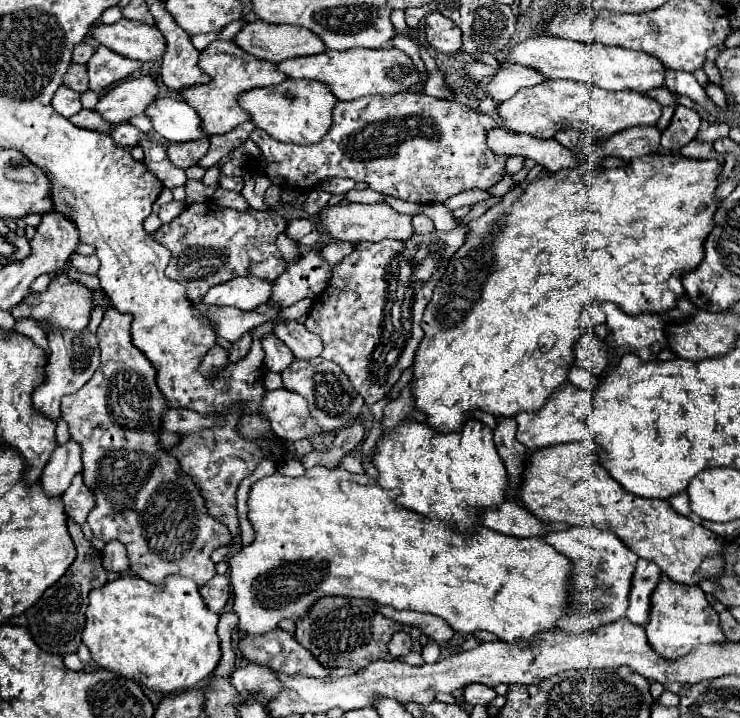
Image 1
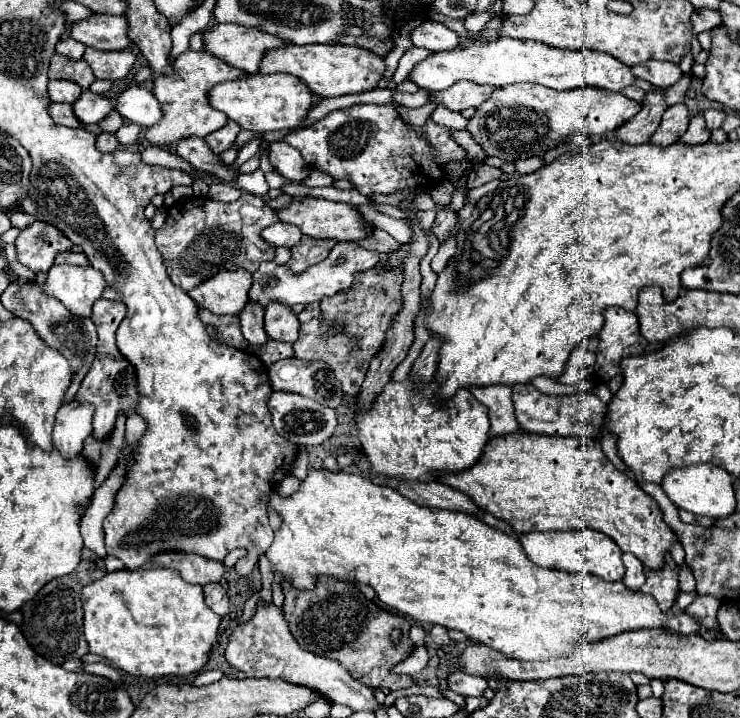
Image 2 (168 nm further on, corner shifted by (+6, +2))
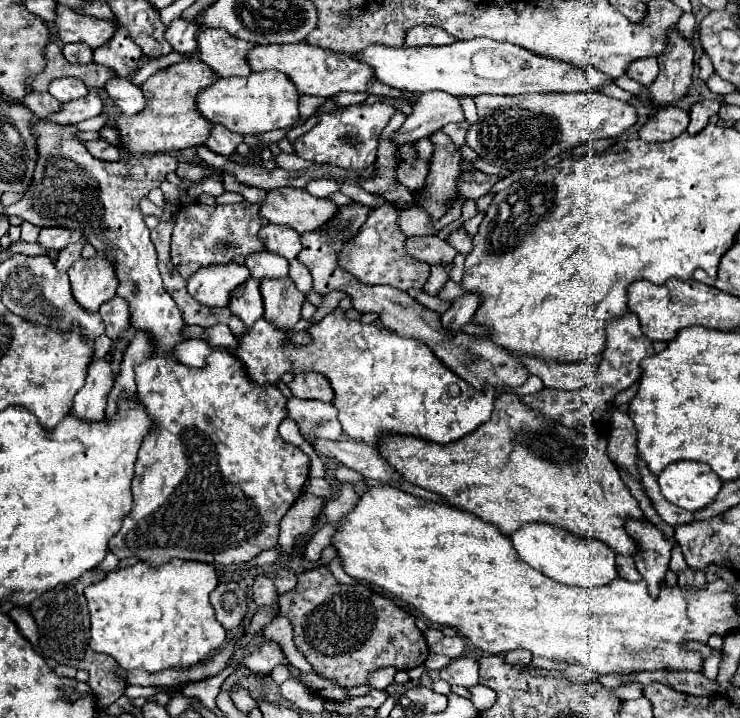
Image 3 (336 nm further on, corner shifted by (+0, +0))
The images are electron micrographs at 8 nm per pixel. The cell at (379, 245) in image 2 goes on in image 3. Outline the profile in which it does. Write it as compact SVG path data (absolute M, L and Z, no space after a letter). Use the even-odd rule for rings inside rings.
M434 235L434 237L410 237L408 253L412 253L414 257L420 257L422 261L426 261L430 265L446 267L452 263L456 249Z

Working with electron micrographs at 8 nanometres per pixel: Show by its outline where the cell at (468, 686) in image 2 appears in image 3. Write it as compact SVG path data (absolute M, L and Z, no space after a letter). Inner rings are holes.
M454 659L450 665L440 669L440 677L450 685L472 687L478 685L478 661L476 659Z

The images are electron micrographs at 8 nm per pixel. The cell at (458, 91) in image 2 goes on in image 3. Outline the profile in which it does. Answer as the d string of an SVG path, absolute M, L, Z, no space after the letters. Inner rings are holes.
M440 91L424 93L414 103L412 113L406 117L402 127L394 133L392 143L396 149L404 143L416 143L418 139L432 135L432 131L438 131L452 121L464 121L460 99Z

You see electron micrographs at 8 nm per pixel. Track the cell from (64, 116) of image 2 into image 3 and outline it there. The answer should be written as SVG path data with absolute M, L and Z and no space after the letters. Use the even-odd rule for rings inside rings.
M30 91L26 97L24 97L24 105L34 113L38 115L40 119L50 115L52 111L58 111L60 109L60 103L46 91L46 93L38 93L38 91Z

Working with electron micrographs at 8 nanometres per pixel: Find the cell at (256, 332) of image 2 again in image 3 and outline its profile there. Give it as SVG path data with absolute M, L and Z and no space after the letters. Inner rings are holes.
M250 277L242 285L238 285L232 291L230 303L228 303L230 311L234 315L238 315L246 327L252 327L264 315L264 307L262 305L264 303L262 303L260 287L258 287L258 281L254 277Z

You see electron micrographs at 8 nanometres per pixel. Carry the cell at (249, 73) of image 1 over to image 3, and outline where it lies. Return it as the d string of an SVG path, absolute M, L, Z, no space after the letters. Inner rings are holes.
M198 59L180 61L174 63L154 75L150 75L142 83L142 93L146 99L146 107L136 115L120 115L116 119L116 131L118 131L118 149L138 155L138 153L170 153L170 151L182 151L188 147L204 145L204 139L208 137L210 123L198 115L196 111L196 95L212 85L216 81L216 73L210 71L208 65L200 63Z

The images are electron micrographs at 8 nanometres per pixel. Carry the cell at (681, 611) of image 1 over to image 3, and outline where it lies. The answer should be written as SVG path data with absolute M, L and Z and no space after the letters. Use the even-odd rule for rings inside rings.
M628 519L624 527L630 539L634 539L636 543L636 569L648 583L648 593L656 597L660 593L658 587L668 571L672 543L664 537L662 529L658 529L648 519Z

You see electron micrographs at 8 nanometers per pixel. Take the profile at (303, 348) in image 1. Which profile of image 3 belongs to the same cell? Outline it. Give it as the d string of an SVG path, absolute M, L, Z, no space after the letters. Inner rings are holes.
M286 275L282 279L262 279L260 293L264 299L264 317L280 329L292 329L300 319L304 293Z

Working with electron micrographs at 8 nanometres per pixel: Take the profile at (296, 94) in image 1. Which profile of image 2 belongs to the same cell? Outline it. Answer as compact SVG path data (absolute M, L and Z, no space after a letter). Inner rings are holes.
M256 73L246 79L218 83L208 93L210 105L214 105L214 109L220 109L222 113L226 113L242 129L250 129L250 131L258 131L258 133L300 127L306 121L310 109L314 107L312 97L314 97L314 93L310 89L306 89L302 79L296 79L294 75L284 75L284 73L280 73L280 75Z

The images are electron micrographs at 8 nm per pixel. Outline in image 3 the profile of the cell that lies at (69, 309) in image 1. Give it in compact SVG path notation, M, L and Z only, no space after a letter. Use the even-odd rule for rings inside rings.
M102 251L90 259L78 259L68 269L68 275L74 299L86 311L98 311L102 303L110 301L116 295L118 277L114 271L114 261L106 259Z

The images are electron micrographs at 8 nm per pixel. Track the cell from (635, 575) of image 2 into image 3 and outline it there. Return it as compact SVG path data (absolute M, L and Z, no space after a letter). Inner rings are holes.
M616 555L616 567L618 567L620 577L628 581L640 581L640 573L636 571L634 559L630 555Z

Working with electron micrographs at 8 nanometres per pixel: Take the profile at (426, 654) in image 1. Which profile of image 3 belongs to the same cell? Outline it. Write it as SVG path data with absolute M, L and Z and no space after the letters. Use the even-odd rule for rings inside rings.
M382 667L382 669L376 669L374 673L370 673L368 677L368 687L370 689L386 689L392 679L396 675L396 669L394 667Z

